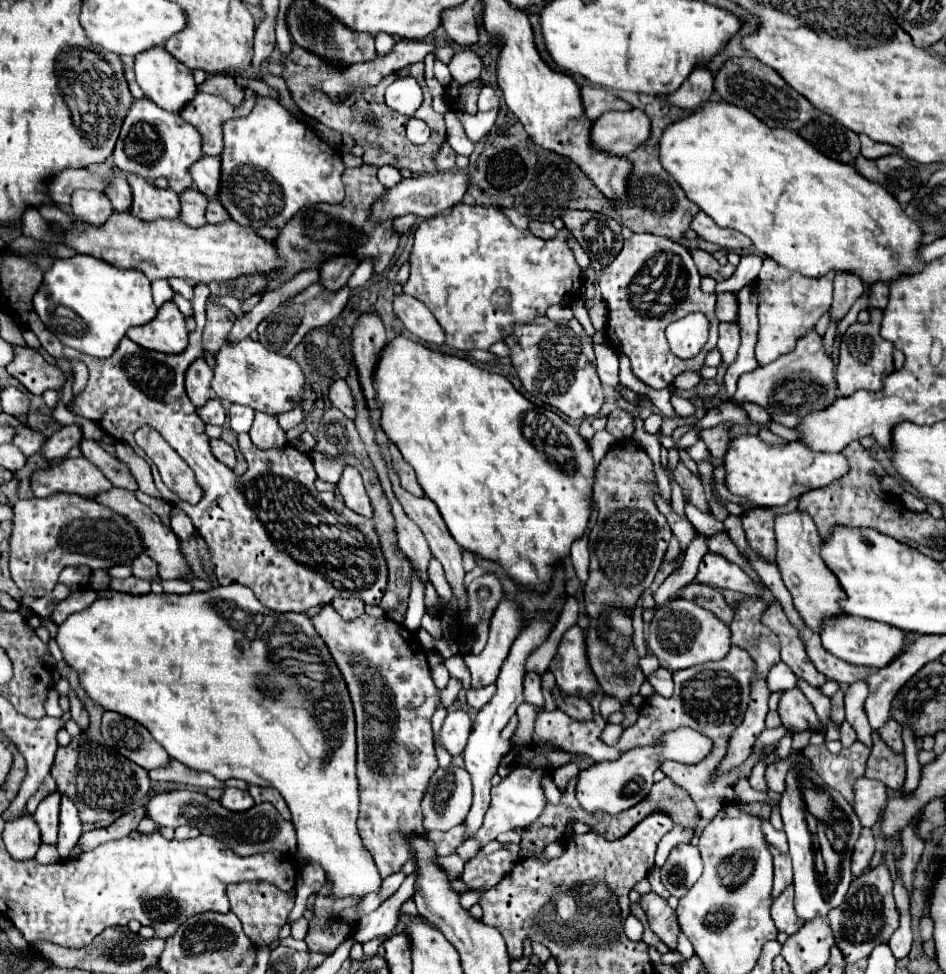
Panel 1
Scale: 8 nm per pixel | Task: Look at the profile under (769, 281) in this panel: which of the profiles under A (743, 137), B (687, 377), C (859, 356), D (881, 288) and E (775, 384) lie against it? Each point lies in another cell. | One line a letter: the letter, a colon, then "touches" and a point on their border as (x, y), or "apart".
A: touches (797, 271)
B: apart
C: apart
D: apart
E: touches (787, 351)

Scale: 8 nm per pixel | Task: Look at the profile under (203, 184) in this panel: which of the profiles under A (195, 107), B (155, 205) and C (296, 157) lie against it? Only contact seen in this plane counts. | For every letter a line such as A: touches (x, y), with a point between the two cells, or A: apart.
A: touches (211, 155)
B: apart
C: touches (218, 177)

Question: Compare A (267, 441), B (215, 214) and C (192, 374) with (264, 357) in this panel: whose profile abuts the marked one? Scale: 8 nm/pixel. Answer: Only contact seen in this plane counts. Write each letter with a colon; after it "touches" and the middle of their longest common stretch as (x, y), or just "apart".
A: touches (266, 411)
B: apart
C: touches (210, 383)

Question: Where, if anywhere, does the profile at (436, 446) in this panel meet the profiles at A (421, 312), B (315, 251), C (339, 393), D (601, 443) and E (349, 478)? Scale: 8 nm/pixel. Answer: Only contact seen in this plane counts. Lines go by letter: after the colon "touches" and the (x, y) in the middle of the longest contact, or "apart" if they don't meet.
A: touches (416, 338)
B: apart
C: apart
D: touches (591, 454)
E: apart

